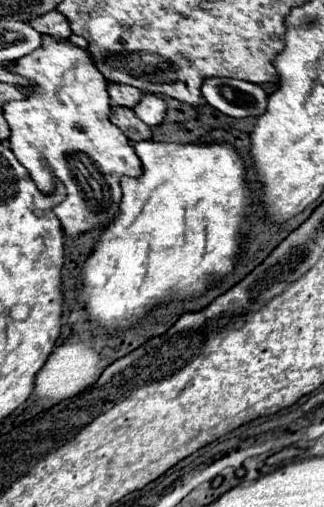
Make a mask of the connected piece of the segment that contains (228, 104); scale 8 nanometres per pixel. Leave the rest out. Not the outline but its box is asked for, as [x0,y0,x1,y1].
[201,79,267,117]

